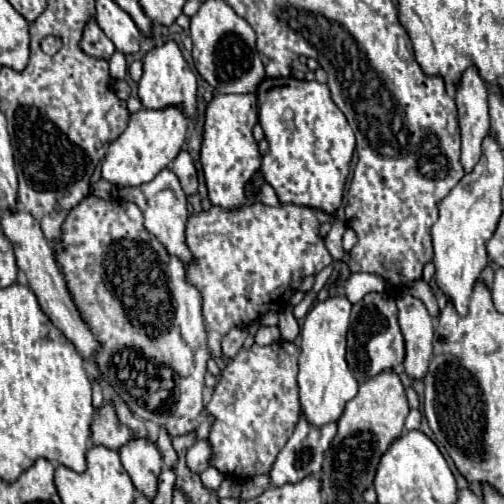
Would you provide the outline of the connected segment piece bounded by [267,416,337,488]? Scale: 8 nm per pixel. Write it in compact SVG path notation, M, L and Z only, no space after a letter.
M301 416L293 436L287 440L271 472L267 474L271 480L271 486L277 488L283 484L297 484L299 480L311 474L319 474L325 450L329 448L335 432L337 432L335 424L313 428Z

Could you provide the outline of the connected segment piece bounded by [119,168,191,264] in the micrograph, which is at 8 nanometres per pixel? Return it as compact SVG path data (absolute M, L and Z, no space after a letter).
M165 168L163 172L159 172L159 176L155 176L155 180L141 184L137 188L121 188L119 198L127 202L135 202L141 208L145 216L145 228L167 248L171 256L179 258L183 264L191 260L191 250L187 248L187 242L185 242L185 224L189 218L187 196L183 194L181 184L171 170Z

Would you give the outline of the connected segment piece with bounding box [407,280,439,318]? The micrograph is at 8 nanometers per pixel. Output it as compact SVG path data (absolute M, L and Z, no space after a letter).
M417 280L417 282L411 282L407 290L409 290L413 296L417 296L417 298L427 306L427 310L429 310L429 314L431 314L433 318L439 318L439 306L437 306L435 296L431 294L429 284L425 284L423 280Z

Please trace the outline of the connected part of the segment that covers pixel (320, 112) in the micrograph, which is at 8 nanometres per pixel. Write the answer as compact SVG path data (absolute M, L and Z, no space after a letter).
M265 78L257 88L259 124L265 130L269 152L261 172L281 202L309 206L335 214L341 206L345 178L355 150L355 134L345 114L331 98L329 86L297 78Z

